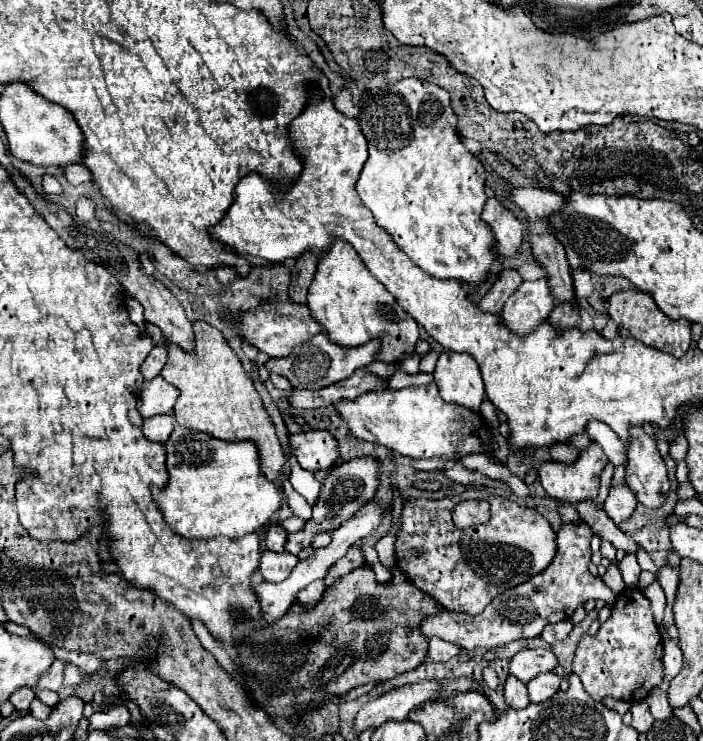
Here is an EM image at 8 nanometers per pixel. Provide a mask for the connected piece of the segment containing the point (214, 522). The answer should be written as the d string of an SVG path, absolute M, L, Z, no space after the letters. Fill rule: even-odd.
M175 427L171 437L165 443L167 451L167 471L169 483L165 489L151 489L155 503L159 505L165 523L185 539L211 539L211 537L229 537L239 539L247 533L255 533L265 521L269 521L283 503L279 487L273 481L263 477L259 469L259 453L251 441L215 441L207 433L199 433L185 427Z

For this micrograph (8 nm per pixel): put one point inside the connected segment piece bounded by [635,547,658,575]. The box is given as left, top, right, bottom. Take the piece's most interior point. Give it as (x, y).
(643, 558)

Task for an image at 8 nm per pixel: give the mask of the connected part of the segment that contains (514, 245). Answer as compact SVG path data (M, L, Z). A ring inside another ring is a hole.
M497 197L487 199L485 209L481 213L481 219L485 223L489 223L495 231L497 253L501 257L515 255L515 251L521 247L521 241L523 241L521 221Z

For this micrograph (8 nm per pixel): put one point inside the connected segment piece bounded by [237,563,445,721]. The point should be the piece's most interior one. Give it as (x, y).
(362, 631)

